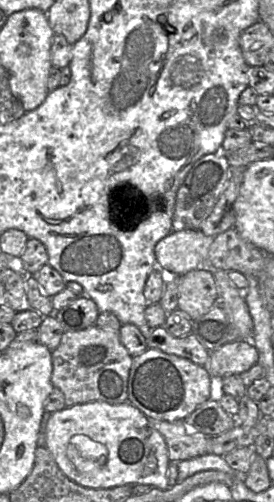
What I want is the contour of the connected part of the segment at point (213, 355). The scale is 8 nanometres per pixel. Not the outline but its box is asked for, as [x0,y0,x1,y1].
[204,340,258,378]

